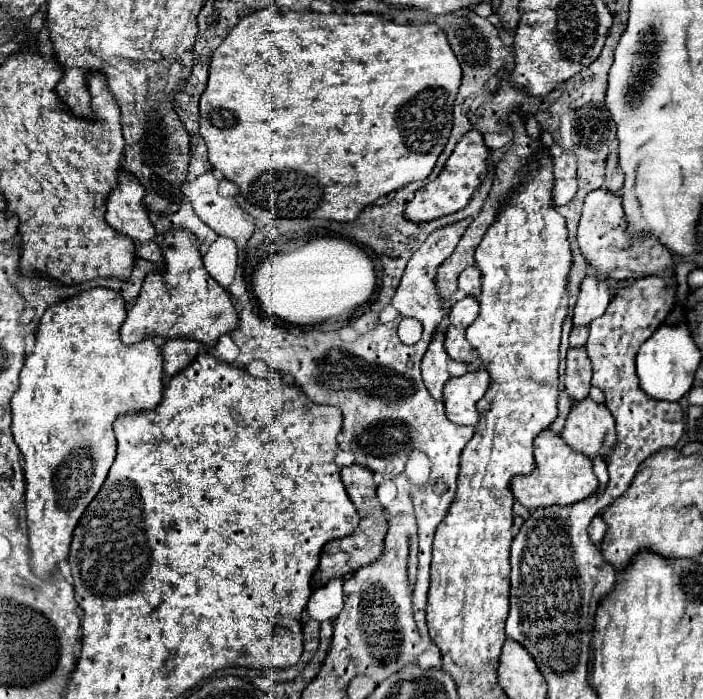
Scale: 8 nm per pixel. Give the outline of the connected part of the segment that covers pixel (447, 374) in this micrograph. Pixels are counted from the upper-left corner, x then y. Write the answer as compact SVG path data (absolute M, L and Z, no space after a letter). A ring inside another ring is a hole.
M434 335L424 359L422 359L422 379L430 397L442 401L442 389L448 379L468 373L468 367L460 361L454 361L444 351L444 335Z

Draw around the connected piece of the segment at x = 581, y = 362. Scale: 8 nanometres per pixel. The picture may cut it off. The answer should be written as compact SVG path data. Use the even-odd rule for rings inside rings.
M584 347L568 349L566 355L566 393L572 401L582 401L590 391L590 359Z

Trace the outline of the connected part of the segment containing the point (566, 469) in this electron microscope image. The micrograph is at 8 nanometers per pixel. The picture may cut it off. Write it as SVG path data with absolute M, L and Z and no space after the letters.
M550 431L540 433L534 439L534 457L536 457L536 469L530 475L518 475L510 481L512 483L510 489L516 501L526 509L572 505L596 493L598 479L592 471L592 461L588 457L582 457L580 453L570 451L560 435L554 435Z

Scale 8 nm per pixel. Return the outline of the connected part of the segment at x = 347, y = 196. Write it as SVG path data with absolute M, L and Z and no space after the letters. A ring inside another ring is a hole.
M266 7L252 15L244 15L212 53L208 85L200 97L200 135L208 145L210 165L218 169L228 181L234 181L240 189L240 195L248 203L286 219L354 221L360 211L378 197L384 197L412 181L426 179L430 175L452 131L452 105L458 93L460 77L462 69L448 45L446 33L442 33L434 23L398 25L374 13L298 13L282 7Z

